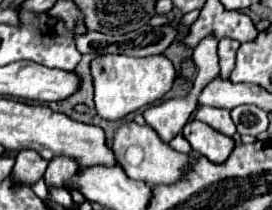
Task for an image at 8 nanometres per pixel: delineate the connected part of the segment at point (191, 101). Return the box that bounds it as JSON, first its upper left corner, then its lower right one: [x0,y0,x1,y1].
[144,94,196,142]

